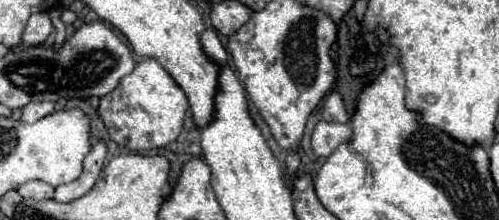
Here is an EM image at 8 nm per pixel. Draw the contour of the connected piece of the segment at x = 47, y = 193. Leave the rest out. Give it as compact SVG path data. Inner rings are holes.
M39 179L23 183L17 191L21 197L27 197L27 199L53 199L55 195L55 189L49 183L39 181Z

